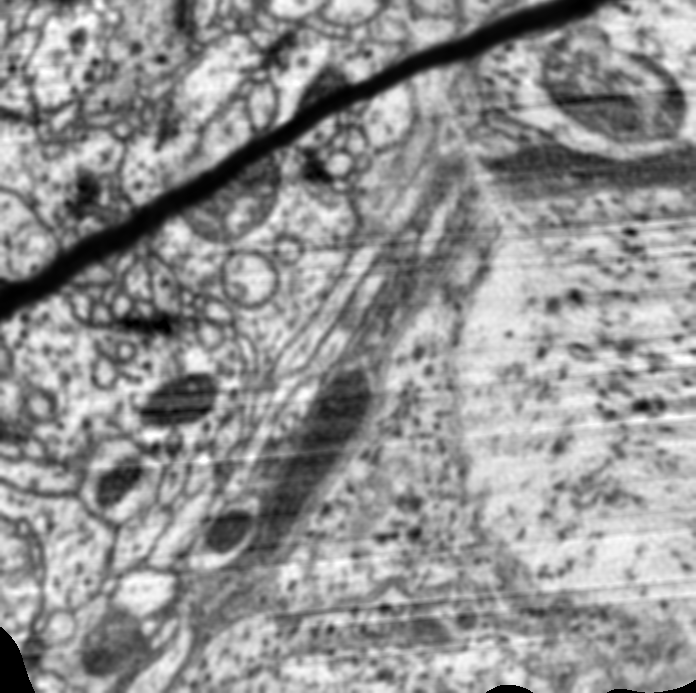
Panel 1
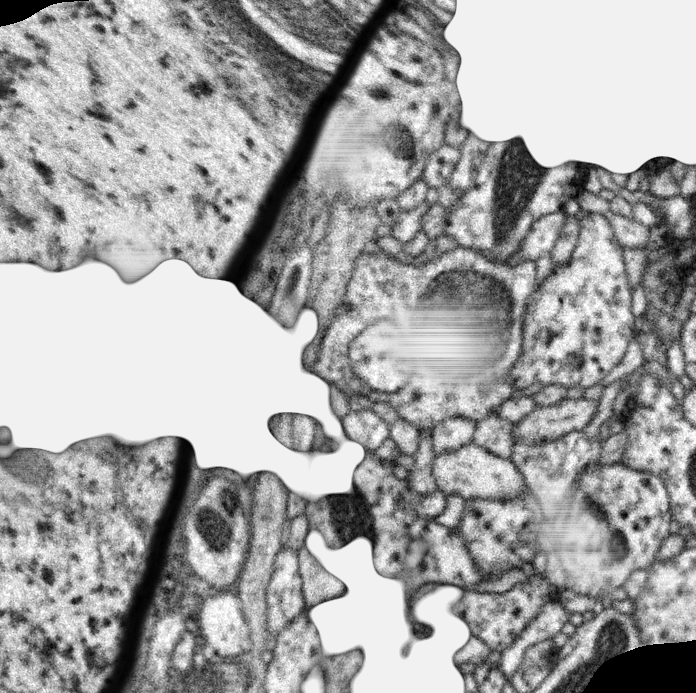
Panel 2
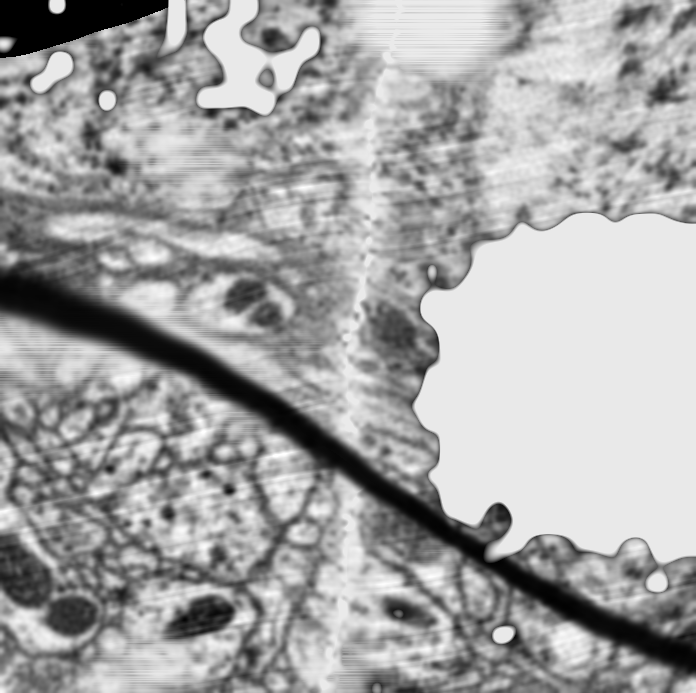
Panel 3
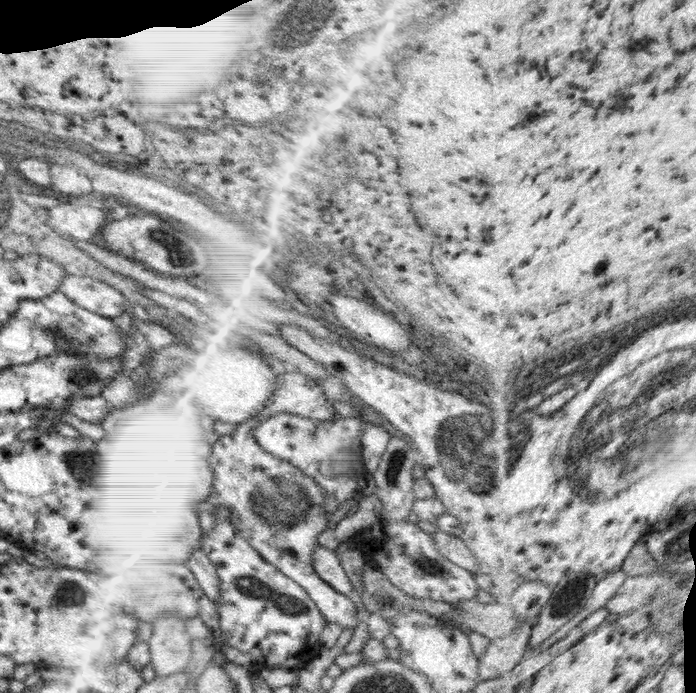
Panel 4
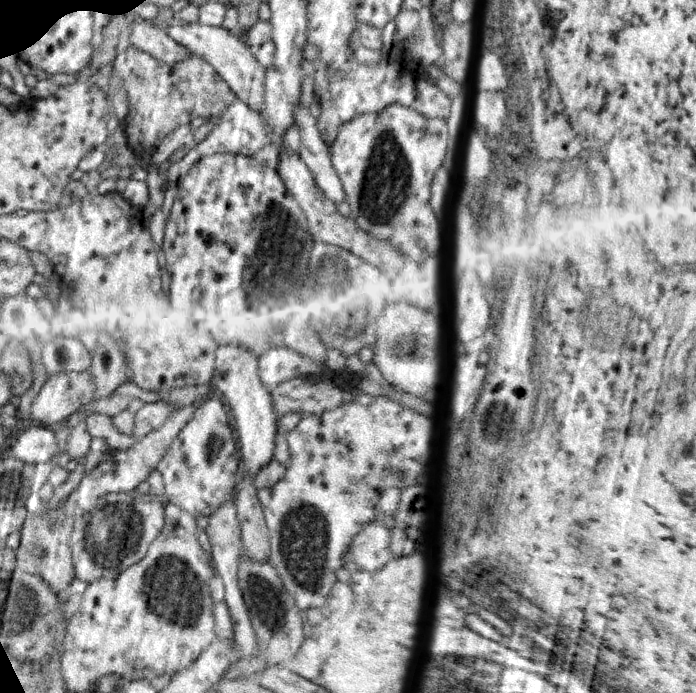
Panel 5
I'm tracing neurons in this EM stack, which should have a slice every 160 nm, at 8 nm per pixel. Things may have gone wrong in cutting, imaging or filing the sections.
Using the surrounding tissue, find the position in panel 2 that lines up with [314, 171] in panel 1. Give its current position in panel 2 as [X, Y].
[420, 250]

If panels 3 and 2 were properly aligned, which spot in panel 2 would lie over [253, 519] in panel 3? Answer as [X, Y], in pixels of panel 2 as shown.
[488, 477]

